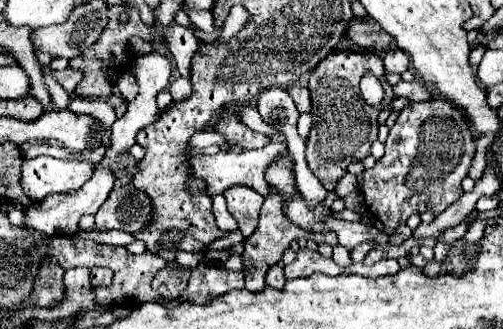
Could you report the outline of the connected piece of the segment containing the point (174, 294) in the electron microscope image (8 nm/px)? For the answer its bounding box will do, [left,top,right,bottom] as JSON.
[155,268,189,300]

